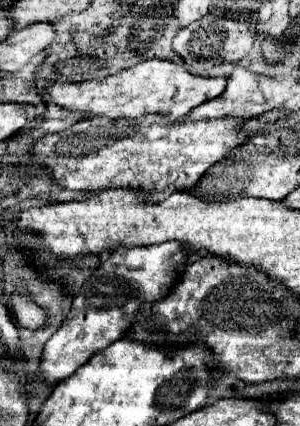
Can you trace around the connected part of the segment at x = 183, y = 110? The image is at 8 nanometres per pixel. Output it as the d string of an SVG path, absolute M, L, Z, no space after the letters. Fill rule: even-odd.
M152 58L100 80L86 80L78 84L56 82L48 88L48 92L54 104L64 106L68 110L80 110L88 118L108 116L112 120L118 120L124 116L134 118L134 116L158 112L158 114L172 114L170 118L176 122L176 120L184 120L192 108L218 98L226 90L226 80L228 80L226 76L218 76L218 78L196 76L186 72L182 64L162 60L162 58Z

